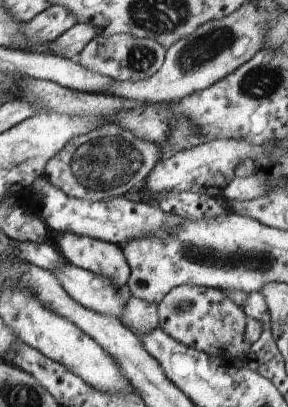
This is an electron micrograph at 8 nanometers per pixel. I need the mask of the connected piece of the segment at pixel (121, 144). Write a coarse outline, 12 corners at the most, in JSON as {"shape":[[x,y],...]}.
{"shape":[[117,123],[70,138],[44,176],[102,202],[142,188],[161,147]]}

